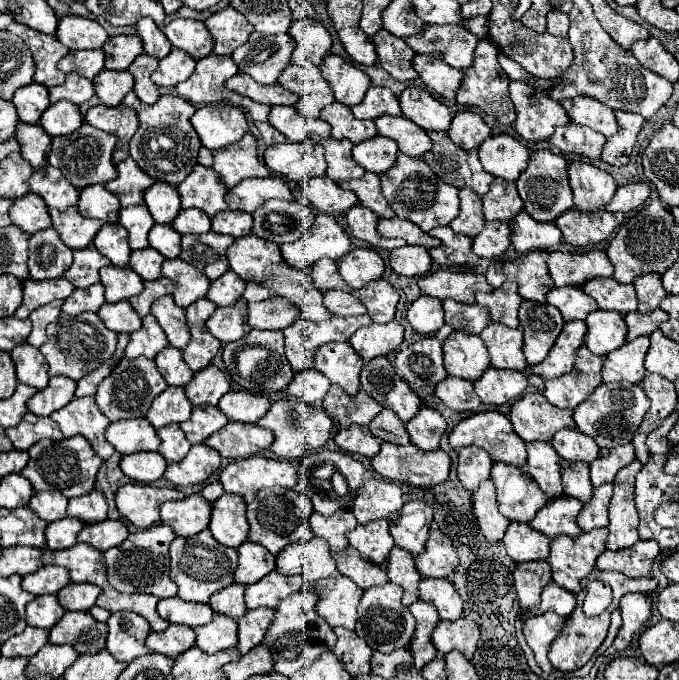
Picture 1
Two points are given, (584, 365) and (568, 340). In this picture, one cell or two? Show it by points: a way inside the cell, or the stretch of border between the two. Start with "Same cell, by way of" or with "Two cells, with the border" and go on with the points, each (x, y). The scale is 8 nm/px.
Two cells, with the border (545, 381), (559, 378), (559, 376), (571, 372), (578, 349), (584, 345)

